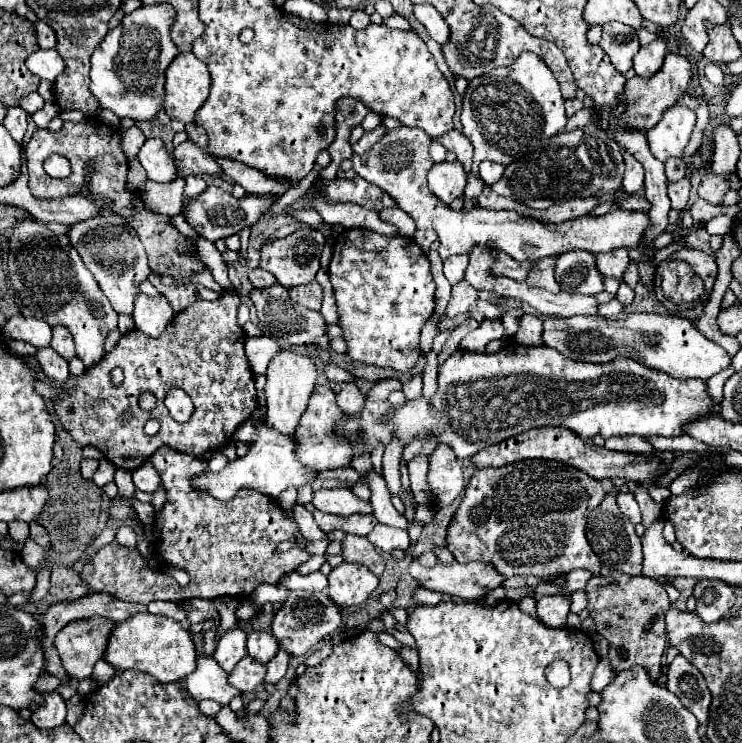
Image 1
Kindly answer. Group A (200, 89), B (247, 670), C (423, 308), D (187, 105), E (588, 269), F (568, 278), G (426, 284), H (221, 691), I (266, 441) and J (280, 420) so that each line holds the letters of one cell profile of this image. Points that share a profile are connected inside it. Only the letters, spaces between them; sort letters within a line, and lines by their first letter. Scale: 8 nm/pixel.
A D
B
C G
E F
H
I
J

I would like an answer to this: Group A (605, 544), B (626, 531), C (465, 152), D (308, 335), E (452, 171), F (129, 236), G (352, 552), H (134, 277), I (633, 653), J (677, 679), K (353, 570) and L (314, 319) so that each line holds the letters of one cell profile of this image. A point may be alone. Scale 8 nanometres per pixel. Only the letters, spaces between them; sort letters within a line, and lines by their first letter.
A B
C
D L
E
F H
G
I
J
K

